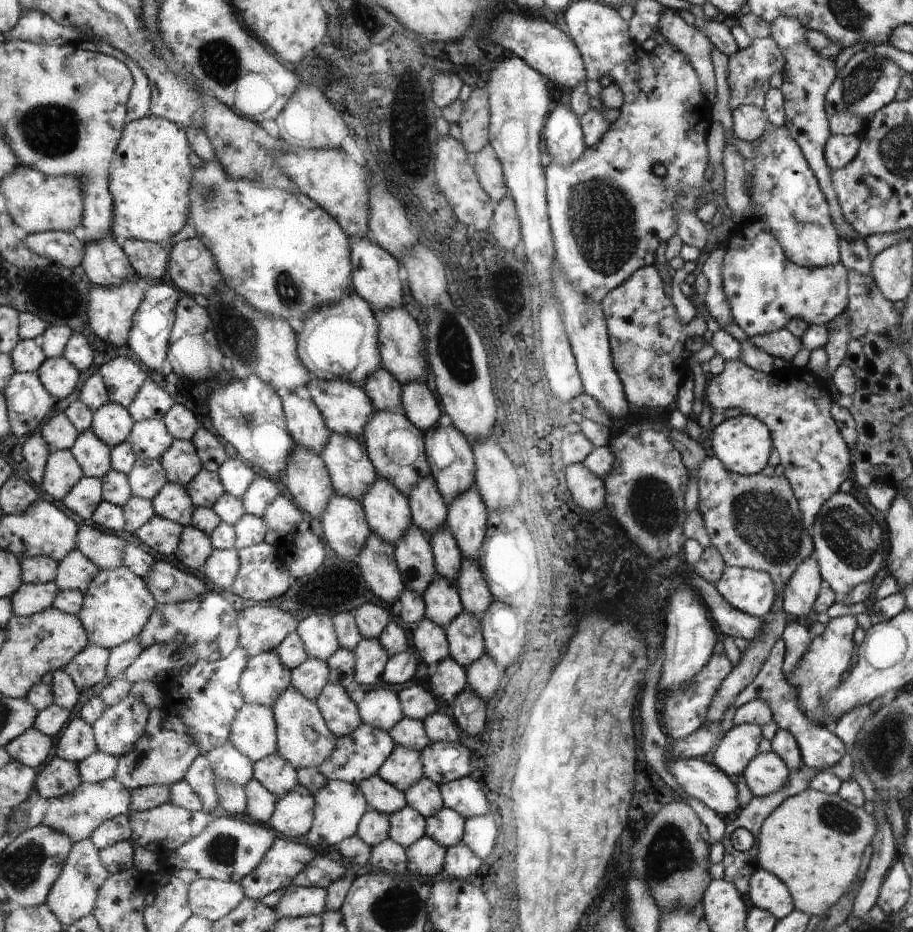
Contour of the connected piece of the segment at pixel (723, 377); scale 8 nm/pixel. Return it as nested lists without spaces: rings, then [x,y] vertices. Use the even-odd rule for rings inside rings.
[[[727,360],[720,374],[709,375],[704,397],[714,412],[740,408],[743,414],[761,419],[772,431],[774,448],[784,466],[784,476],[792,484],[801,507],[802,526],[809,530],[822,505],[841,492],[854,474],[853,450],[846,442],[842,422],[834,418],[839,393],[830,380],[814,376],[805,367],[791,364],[770,374],[750,368],[744,361]]]

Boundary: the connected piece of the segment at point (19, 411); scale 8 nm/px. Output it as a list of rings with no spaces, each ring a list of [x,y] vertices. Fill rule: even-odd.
[[[16,372],[5,393],[10,402],[12,436],[16,438],[36,432],[59,401],[50,394],[39,372]]]

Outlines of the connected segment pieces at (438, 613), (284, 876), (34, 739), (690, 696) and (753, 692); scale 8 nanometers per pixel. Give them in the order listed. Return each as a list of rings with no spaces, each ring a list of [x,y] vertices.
[[[437,572],[424,592],[424,599],[425,617],[441,627],[454,622],[464,610],[457,587]]]
[[[279,836],[256,870],[242,878],[245,898],[261,900],[270,892],[290,886],[315,855],[314,849]]]
[[[34,727],[7,746],[15,760],[40,768],[54,750],[54,738]]]
[[[714,651],[714,654],[710,655],[708,664],[703,666],[696,676],[692,676],[687,689],[674,690],[666,698],[666,704],[664,704],[664,708],[659,712],[659,721],[662,731],[669,740],[684,740],[684,738],[697,732],[704,725],[713,699],[717,696],[718,690],[721,688],[726,676],[730,675],[730,670],[732,670],[732,664],[726,658],[726,653],[716,654]]]
[[[780,637],[771,648],[770,656],[762,664],[758,671],[757,678],[736,696],[733,702],[734,708],[740,708],[743,704],[754,699],[764,700],[772,712],[774,721],[782,730],[788,730],[798,743],[803,764],[812,770],[829,769],[842,760],[847,748],[845,744],[835,735],[835,733],[823,725],[818,725],[813,720],[806,718],[798,706],[798,690],[786,682],[782,665],[785,660],[785,642]]]

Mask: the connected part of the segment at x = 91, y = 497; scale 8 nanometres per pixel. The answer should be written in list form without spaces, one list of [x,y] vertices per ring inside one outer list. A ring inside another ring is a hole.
[[[85,476],[65,498],[64,503],[84,520],[92,521],[104,501],[103,486],[103,478]]]

